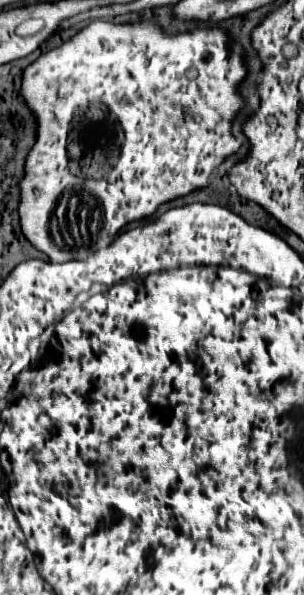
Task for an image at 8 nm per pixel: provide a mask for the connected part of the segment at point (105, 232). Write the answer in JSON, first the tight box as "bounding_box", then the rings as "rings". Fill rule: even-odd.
{"bounding_box":[20,20,246,262],"rings":[[[98,20],[98,22],[90,22],[86,28],[82,28],[80,32],[76,32],[70,40],[66,40],[62,46],[44,52],[42,56],[38,56],[24,72],[22,72],[22,98],[26,102],[26,106],[30,106],[30,112],[34,114],[34,120],[38,122],[38,140],[34,142],[34,146],[30,148],[30,154],[26,156],[26,166],[24,166],[24,178],[20,180],[20,222],[22,222],[22,232],[26,234],[26,238],[30,238],[30,242],[34,242],[34,246],[38,246],[38,250],[42,250],[50,262],[66,262],[66,260],[86,260],[86,252],[88,250],[96,250],[102,246],[108,246],[108,242],[114,242],[116,234],[120,232],[120,228],[124,228],[130,222],[136,220],[146,220],[150,216],[156,214],[156,210],[160,208],[160,204],[164,202],[172,202],[176,198],[182,198],[194,190],[206,188],[210,186],[210,182],[214,180],[214,174],[218,170],[218,166],[238,150],[238,144],[234,142],[232,136],[232,122],[238,114],[238,110],[244,108],[244,98],[240,94],[240,84],[246,78],[246,64],[244,64],[244,48],[234,42],[222,28],[194,28],[192,32],[178,32],[178,34],[170,34],[166,30],[162,30],[162,26],[158,26],[154,20],[140,20],[134,24],[114,24],[114,22],[106,22],[106,20]],[[90,104],[104,104],[108,108],[110,114],[116,116],[116,120],[120,122],[122,130],[124,130],[124,144],[122,144],[122,152],[118,156],[116,166],[100,180],[90,180],[90,188],[84,188],[84,180],[76,178],[70,174],[68,168],[68,156],[66,156],[66,144],[68,144],[68,132],[70,132],[70,120],[72,114],[78,108],[86,108]]]}

